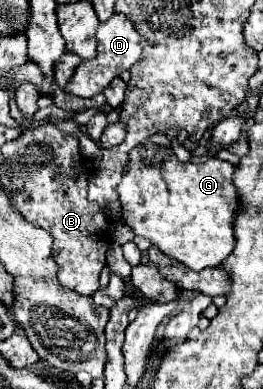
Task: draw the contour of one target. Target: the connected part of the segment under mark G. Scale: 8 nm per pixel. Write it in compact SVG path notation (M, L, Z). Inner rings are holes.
M154 133L142 145L130 151L128 169L118 185L120 205L124 209L124 223L132 227L136 235L150 239L162 253L184 263L192 271L202 271L206 267L220 267L222 261L234 251L234 217L240 209L240 195L232 183L234 165L218 157L206 163L182 163L172 151L166 133Z

